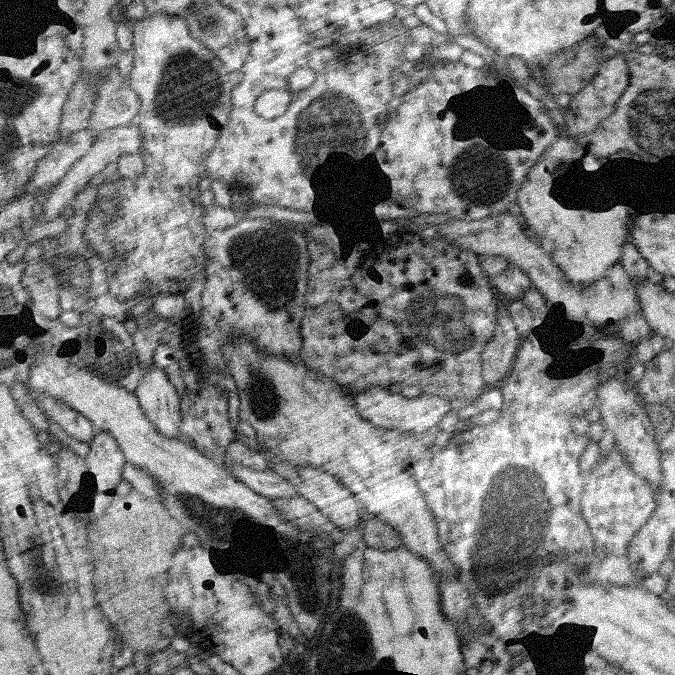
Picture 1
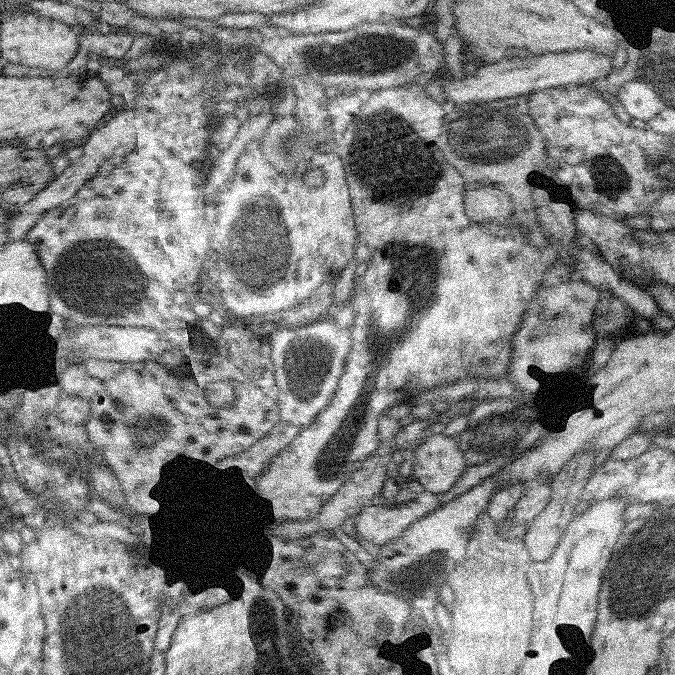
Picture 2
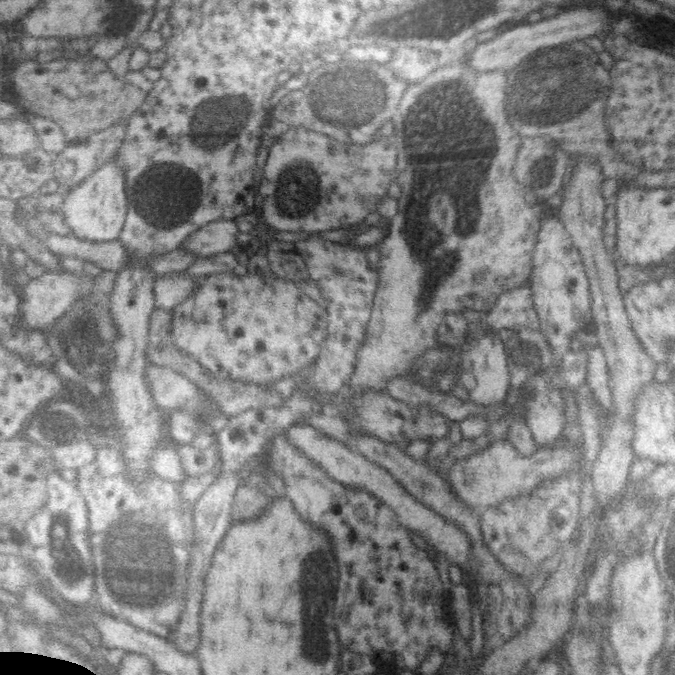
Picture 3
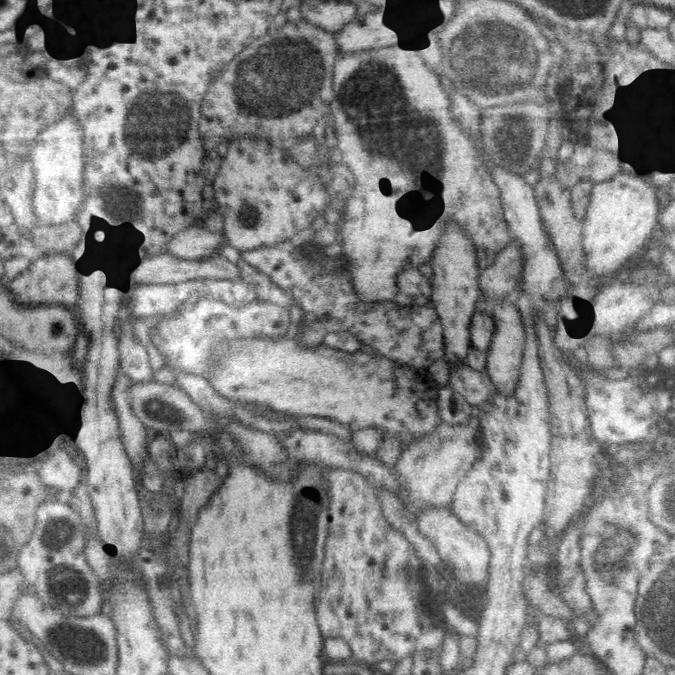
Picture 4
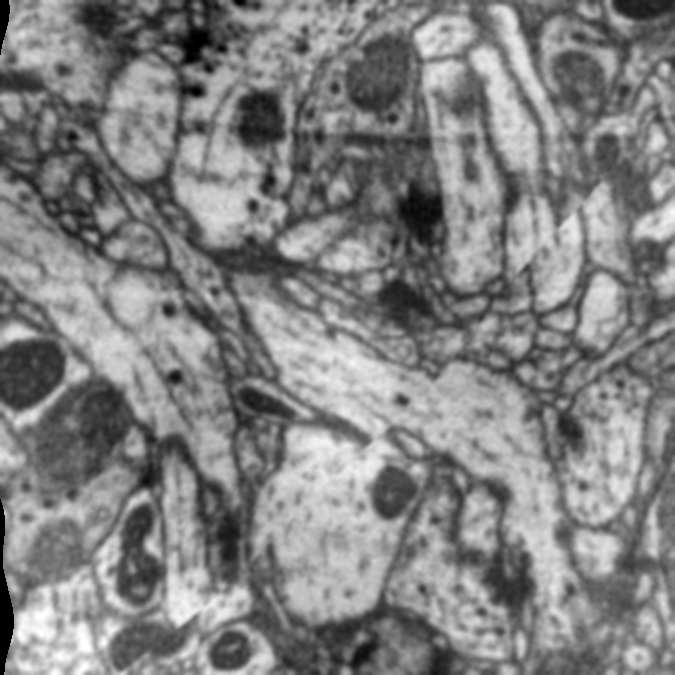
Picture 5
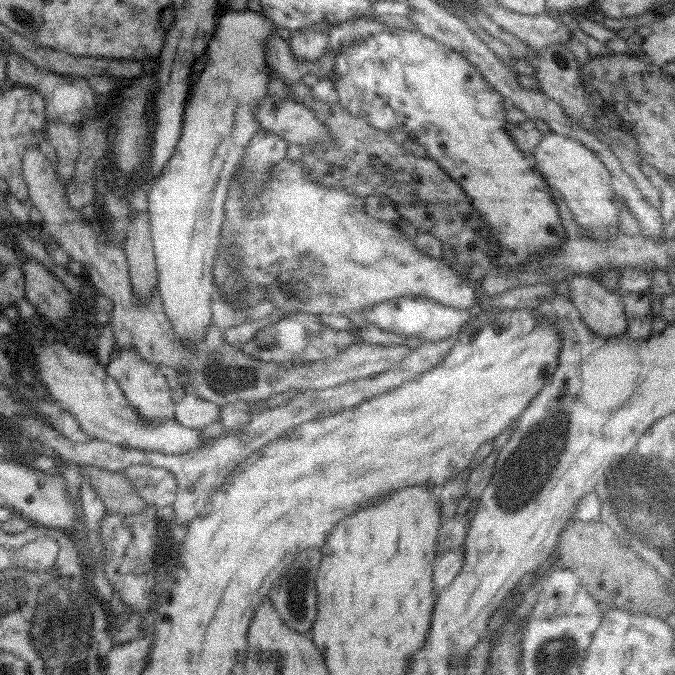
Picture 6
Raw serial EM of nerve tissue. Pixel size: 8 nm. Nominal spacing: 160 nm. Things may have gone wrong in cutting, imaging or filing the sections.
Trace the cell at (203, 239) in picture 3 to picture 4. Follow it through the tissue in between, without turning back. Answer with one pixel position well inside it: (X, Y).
(197, 244)

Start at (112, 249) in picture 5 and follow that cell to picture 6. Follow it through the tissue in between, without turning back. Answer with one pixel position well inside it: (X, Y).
(600, 307)

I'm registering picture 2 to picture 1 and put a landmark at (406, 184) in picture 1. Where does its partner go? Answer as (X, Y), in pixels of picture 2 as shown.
(179, 270)

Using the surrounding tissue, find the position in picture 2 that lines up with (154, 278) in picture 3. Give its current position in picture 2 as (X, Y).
(77, 360)

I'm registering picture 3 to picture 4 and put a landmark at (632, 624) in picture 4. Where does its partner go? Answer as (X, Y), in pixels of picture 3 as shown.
(636, 672)

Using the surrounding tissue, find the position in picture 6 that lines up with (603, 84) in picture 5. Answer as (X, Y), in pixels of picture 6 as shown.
(105, 163)

